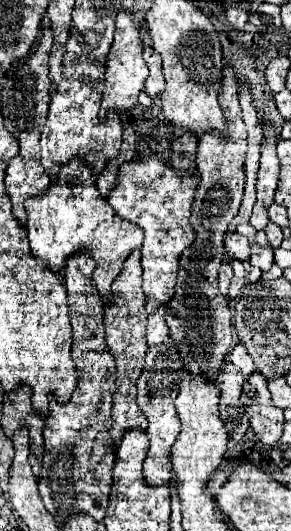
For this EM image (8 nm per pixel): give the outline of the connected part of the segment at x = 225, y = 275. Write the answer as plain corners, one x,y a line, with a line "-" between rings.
224,262
224,264
220,266
220,270
218,270
218,284
220,284
220,292
222,292
224,296
228,294
230,280
232,280
232,266

